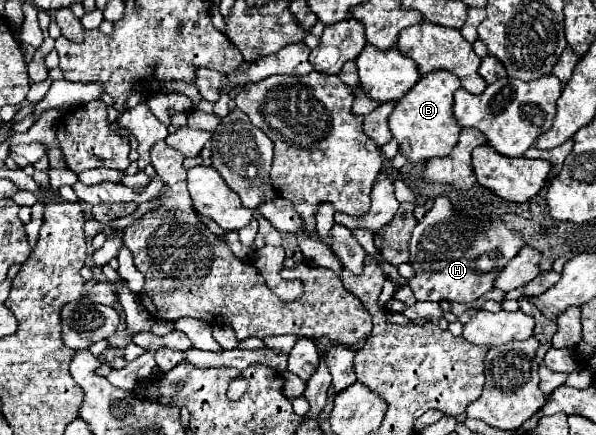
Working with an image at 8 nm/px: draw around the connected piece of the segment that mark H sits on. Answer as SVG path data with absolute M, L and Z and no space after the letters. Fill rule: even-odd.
M437 195L431 211L415 225L411 235L411 259L415 277L409 287L417 301L455 301L473 305L481 295L493 289L495 277L501 269L519 253L523 239L505 227L497 215L491 219L479 219L473 215L461 215L447 195Z

